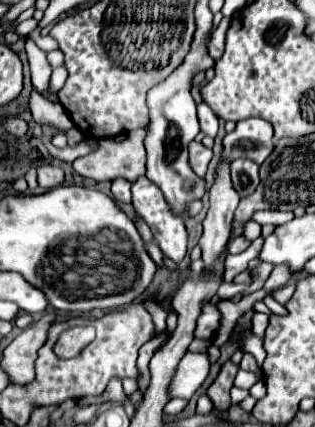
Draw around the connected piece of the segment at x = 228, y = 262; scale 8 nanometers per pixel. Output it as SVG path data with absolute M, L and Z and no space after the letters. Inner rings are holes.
M260 236L251 242L250 247L248 247L246 251L237 255L228 254L225 260L225 270L222 277L224 281L233 281L237 274L247 270L249 262L260 253L263 242L264 238Z

